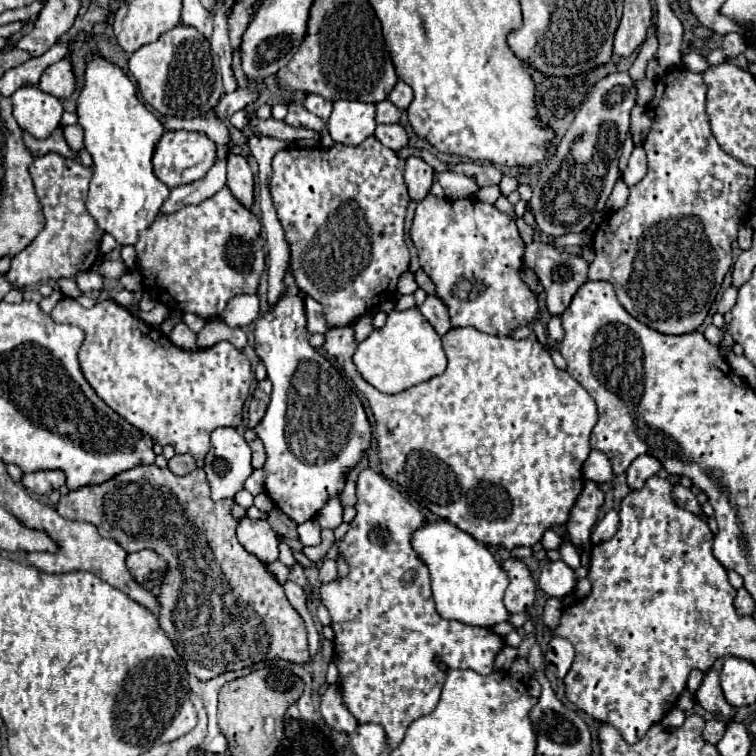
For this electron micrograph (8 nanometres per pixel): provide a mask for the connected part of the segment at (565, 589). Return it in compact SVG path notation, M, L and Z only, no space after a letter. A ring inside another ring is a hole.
M562 560L548 562L548 564L544 564L542 570L540 570L538 584L540 584L540 588L542 588L548 596L564 598L566 594L574 592L574 588L576 588L574 570L572 570L570 566L566 566Z

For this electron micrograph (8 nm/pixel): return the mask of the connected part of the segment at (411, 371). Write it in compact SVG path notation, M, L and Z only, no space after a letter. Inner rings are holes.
M410 308L404 312L390 312L384 328L374 330L362 344L358 344L354 364L362 378L380 392L400 394L420 382L444 374L446 354L432 324L418 312L418 308Z

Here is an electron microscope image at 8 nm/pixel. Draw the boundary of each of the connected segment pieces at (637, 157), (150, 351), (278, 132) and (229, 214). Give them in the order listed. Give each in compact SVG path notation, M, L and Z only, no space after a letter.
M634 148L630 160L628 160L628 168L622 176L622 180L628 184L628 186L634 186L636 182L640 182L642 178L646 176L646 156L644 156L644 150L642 148Z
M62 300L52 310L52 320L58 324L72 324L84 332L84 342L78 350L80 370L94 392L132 426L152 436L160 446L174 446L178 454L192 454L196 460L204 458L210 450L210 434L220 426L240 426L242 408L248 398L250 382L254 380L252 366L248 370L248 358L242 350L228 342L220 342L206 350L182 350L170 342L170 338L158 328L136 318L128 308L122 308L114 300L98 302L92 308L82 308L76 300Z
M256 118L254 122L248 122L242 132L244 132L244 138L268 136L268 138L278 138L278 140L286 140L286 142L298 142L302 138L320 138L320 132L312 132L306 128L294 128L294 126L288 126L286 122L280 122L274 118L268 118L268 120Z
M224 186L212 198L200 202L198 206L184 206L178 212L162 214L156 218L148 232L140 232L140 240L136 242L138 268L144 276L142 286L152 298L172 310L180 312L196 312L206 320L220 318L230 298L238 294L256 294L260 276L266 270L264 262L264 240L260 236L258 218L244 208Z

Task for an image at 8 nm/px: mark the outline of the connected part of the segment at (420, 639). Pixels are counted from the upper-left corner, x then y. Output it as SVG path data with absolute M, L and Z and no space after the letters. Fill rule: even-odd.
M364 468L360 474L358 474L358 500L356 500L356 518L350 522L350 530L346 532L346 536L342 538L340 542L340 558L346 560L348 564L348 576L344 580L334 580L334 582L328 582L328 584L322 584L320 586L320 602L328 608L330 612L330 618L332 618L332 630L334 630L334 662L338 666L338 684L340 684L340 690L342 690L342 696L344 696L344 704L348 706L348 710L356 716L356 720L360 724L364 722L376 722L376 724L382 724L384 730L386 730L386 740L388 740L388 746L394 750L398 748L398 744L404 740L406 736L406 730L408 726L418 720L420 716L432 712L438 704L438 698L440 698L440 690L444 686L444 680L446 680L446 670L440 668L438 660L448 668L472 668L474 672L478 674L490 674L494 670L494 658L496 654L500 652L500 648L504 646L504 640L494 634L490 628L480 628L480 626L468 626L464 622L458 622L458 620L444 620L440 618L440 614L434 610L434 604L432 604L432 592L430 592L430 580L428 580L428 568L424 568L424 564L420 564L420 558L416 556L416 552L412 552L412 546L410 546L410 536L412 536L412 528L420 528L420 524L424 524L424 516L406 500L402 498L402 494L386 480L382 478L382 474L374 472L372 468Z

